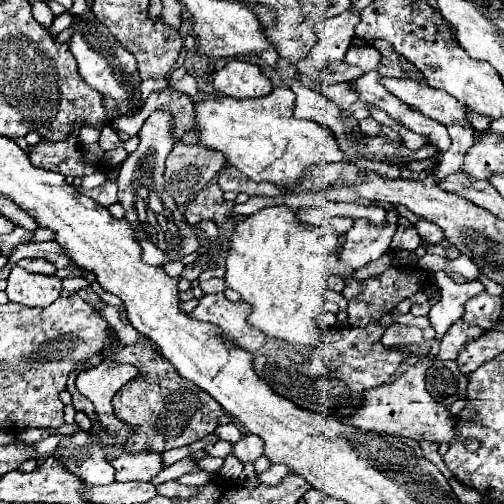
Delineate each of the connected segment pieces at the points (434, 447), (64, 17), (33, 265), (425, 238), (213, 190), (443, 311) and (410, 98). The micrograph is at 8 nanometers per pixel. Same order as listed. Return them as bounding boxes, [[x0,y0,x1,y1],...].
[[420,442,452,478],[48,12,74,37],[17,258,56,274],[414,218,444,246],[184,184,234,226],[428,272,484,340],[384,78,470,124]]

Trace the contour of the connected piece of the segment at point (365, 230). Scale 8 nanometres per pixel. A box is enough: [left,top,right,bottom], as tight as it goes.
[338,208,400,270]

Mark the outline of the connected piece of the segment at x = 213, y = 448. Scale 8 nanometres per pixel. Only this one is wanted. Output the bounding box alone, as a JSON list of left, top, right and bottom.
[204,440,232,458]

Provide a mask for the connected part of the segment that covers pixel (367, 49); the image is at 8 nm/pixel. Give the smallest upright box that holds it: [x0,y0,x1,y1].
[346,44,380,72]

